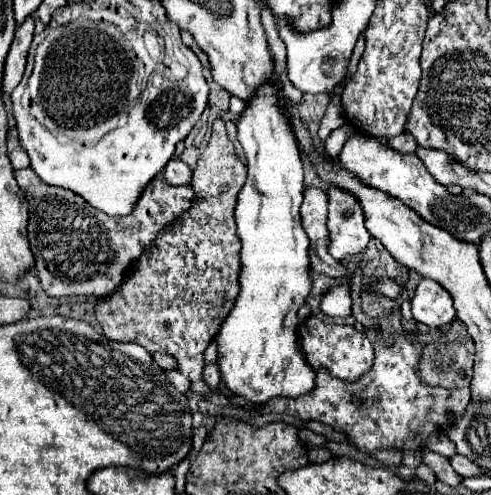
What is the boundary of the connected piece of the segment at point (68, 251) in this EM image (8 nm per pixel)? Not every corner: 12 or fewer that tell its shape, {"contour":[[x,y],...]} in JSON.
{"contour":[[15,170],[43,290],[113,294],[193,200],[155,176],[129,216]]}

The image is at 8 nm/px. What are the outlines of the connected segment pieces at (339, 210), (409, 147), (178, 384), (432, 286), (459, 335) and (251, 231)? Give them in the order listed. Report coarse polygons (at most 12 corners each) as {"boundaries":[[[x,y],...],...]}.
{"boundaries":[[[329,188],[329,254],[359,254],[371,234],[349,192]],[[409,132],[387,142],[397,152],[415,152],[417,142]],[[177,370],[164,372],[179,392],[189,392],[189,380]],[[429,278],[415,288],[415,322],[445,328],[455,318],[449,292]],[[461,320],[427,344],[423,380],[465,388],[473,376],[473,340]],[[277,78],[237,120],[241,292],[221,382],[301,396],[311,294],[301,150]]]}

